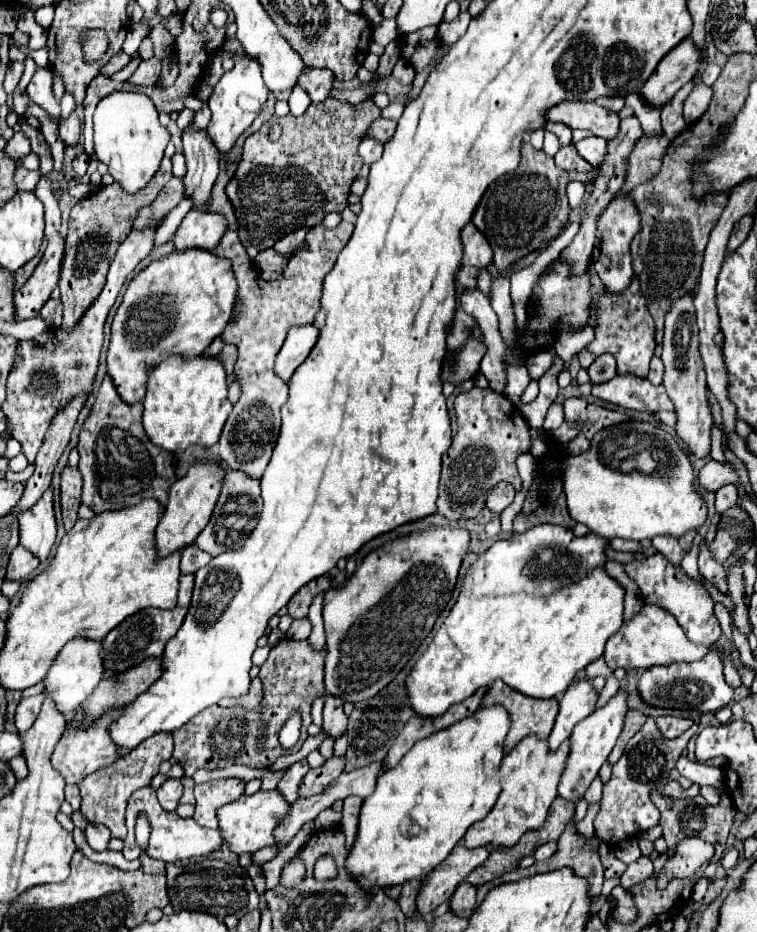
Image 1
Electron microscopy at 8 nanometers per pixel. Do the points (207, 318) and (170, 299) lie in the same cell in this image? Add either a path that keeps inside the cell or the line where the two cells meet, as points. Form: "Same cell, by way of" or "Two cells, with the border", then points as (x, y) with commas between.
Same cell, by way of (206, 314)

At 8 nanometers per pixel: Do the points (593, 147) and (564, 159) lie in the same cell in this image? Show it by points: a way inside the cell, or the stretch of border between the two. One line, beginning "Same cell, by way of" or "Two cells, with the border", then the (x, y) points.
Two cells, with the border (574, 144), (577, 147), (577, 152), (581, 154), (581, 156), (585, 158), (585, 160), (589, 162), (591, 166), (594, 167)

